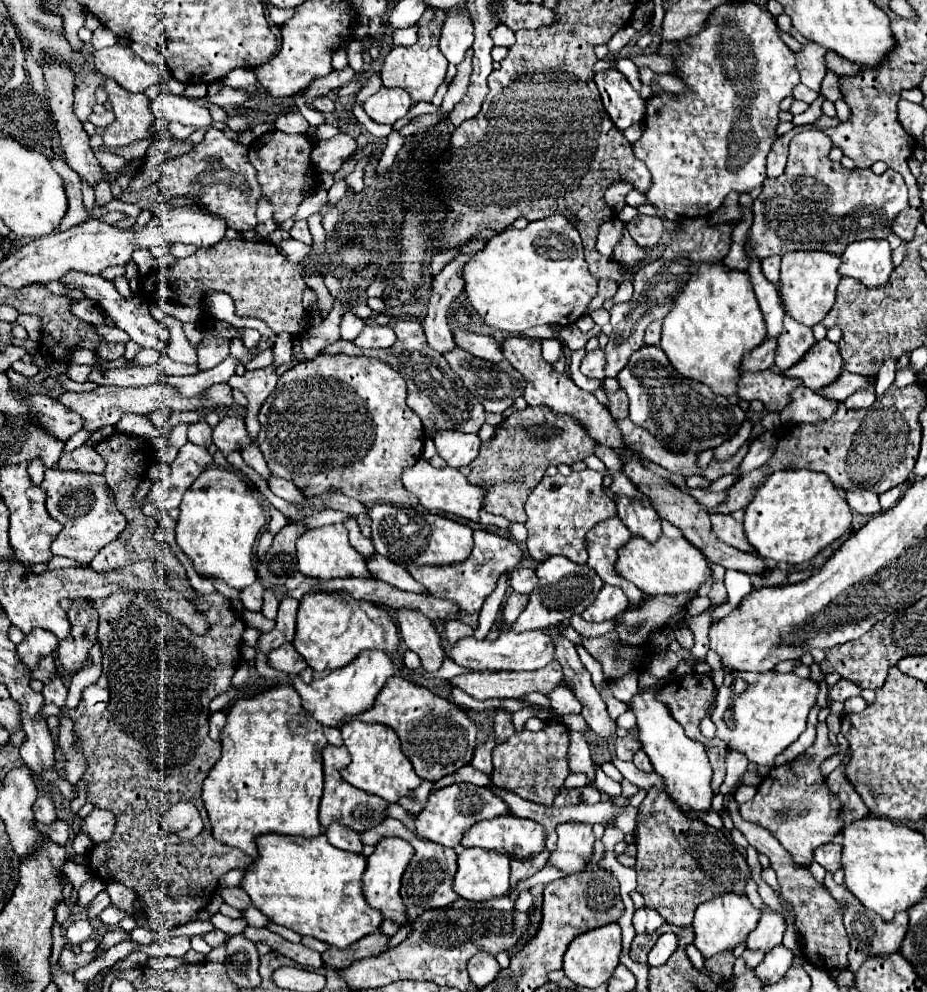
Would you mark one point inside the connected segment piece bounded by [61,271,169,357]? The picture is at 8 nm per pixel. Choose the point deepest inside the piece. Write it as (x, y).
(133, 316)

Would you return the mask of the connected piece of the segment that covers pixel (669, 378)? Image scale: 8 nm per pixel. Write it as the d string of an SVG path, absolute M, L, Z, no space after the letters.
M643 345L631 355L617 379L621 389L629 395L629 419L651 431L651 435L655 435L655 439L659 439L659 443L669 451L701 453L705 449L715 449L735 437L739 427L747 421L747 413L739 405L715 395L703 383L695 383L679 375L661 347Z

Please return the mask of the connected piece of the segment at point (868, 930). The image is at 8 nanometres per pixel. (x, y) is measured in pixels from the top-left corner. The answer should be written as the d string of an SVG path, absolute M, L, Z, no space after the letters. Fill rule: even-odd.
M827 873L825 875L825 885L829 889L829 893L839 899L841 903L845 903L843 907L843 923L845 923L845 929L847 929L847 935L851 939L851 951L849 951L849 971L855 973L859 971L859 967L863 965L865 959L869 957L887 957L887 955L893 955L899 951L901 947L901 941L907 933L907 923L909 923L909 915L907 913L899 913L895 915L895 919L891 923L885 923L877 913L865 909L849 891L845 885L837 885L833 881L833 873Z

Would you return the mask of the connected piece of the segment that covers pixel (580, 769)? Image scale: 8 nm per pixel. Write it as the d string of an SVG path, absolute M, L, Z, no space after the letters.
M571 731L571 743L567 749L567 761L569 761L569 769L571 773L585 773L589 781L593 781L595 771L593 771L593 759L589 753L589 745L583 739L581 733Z

